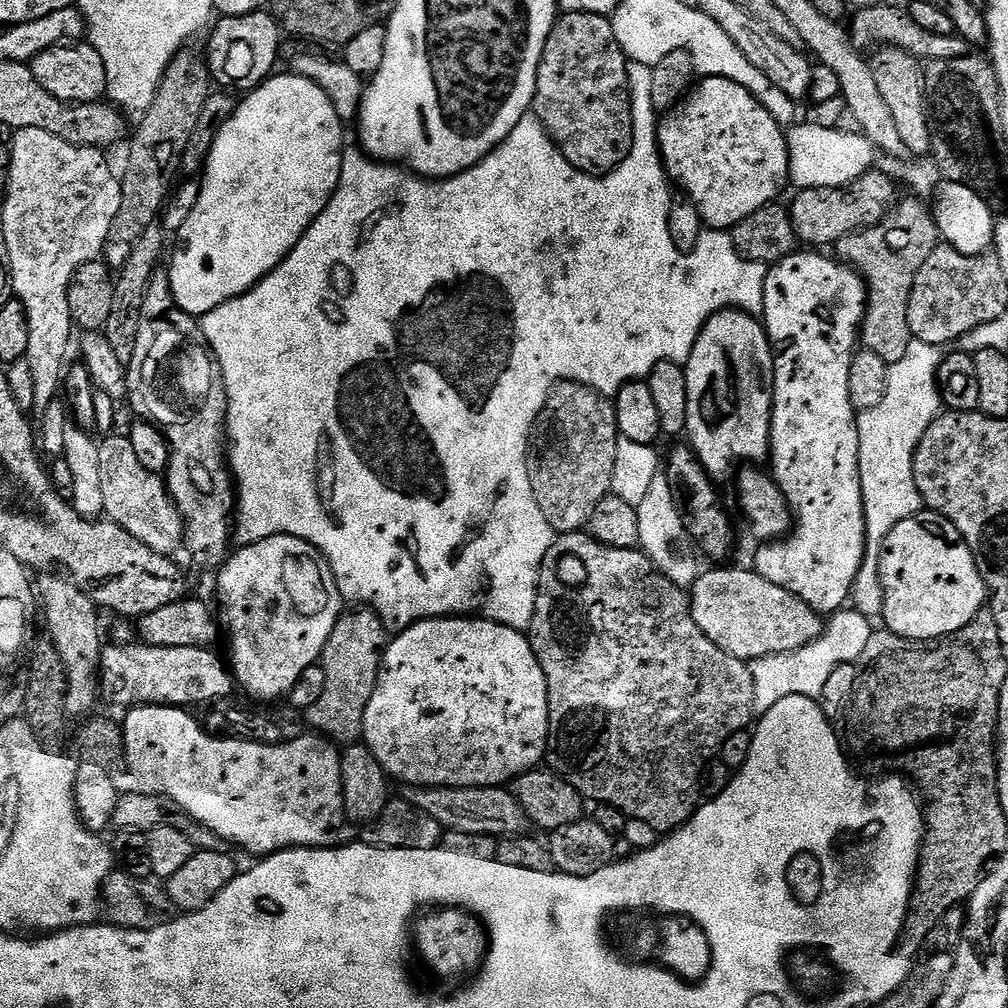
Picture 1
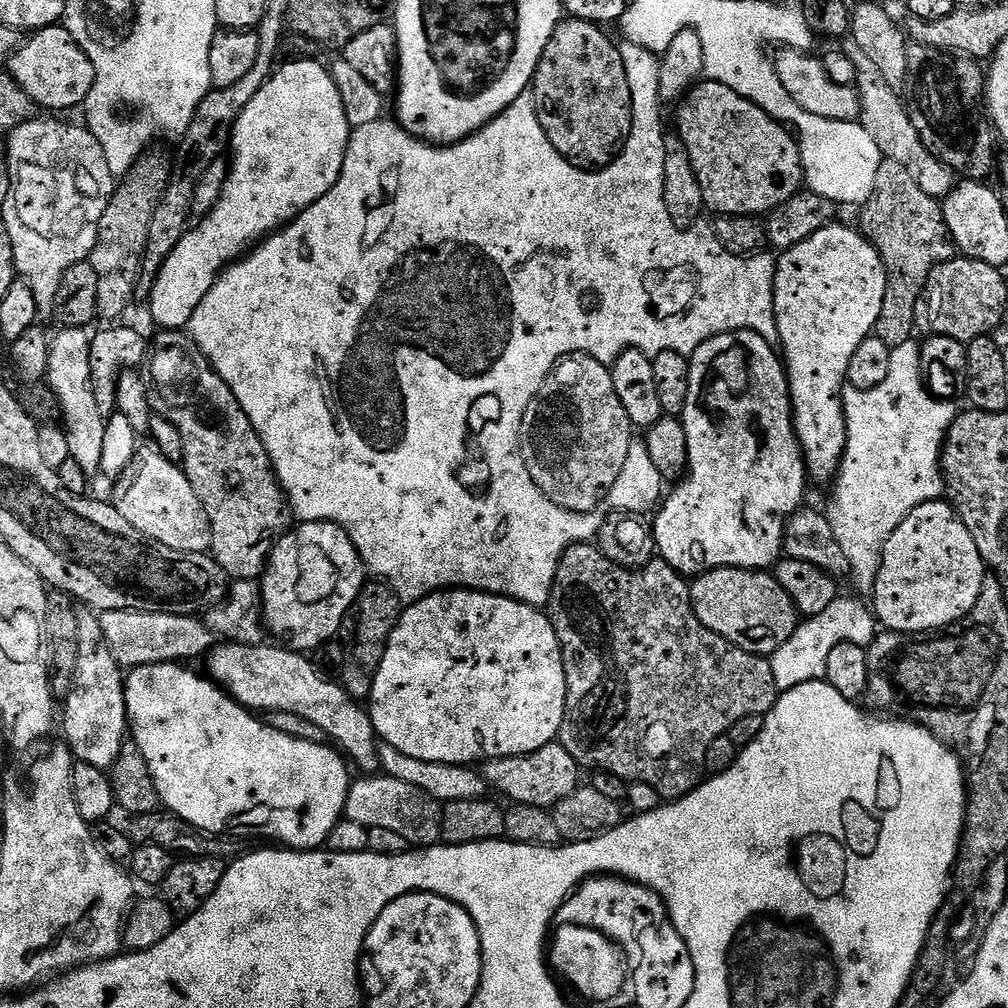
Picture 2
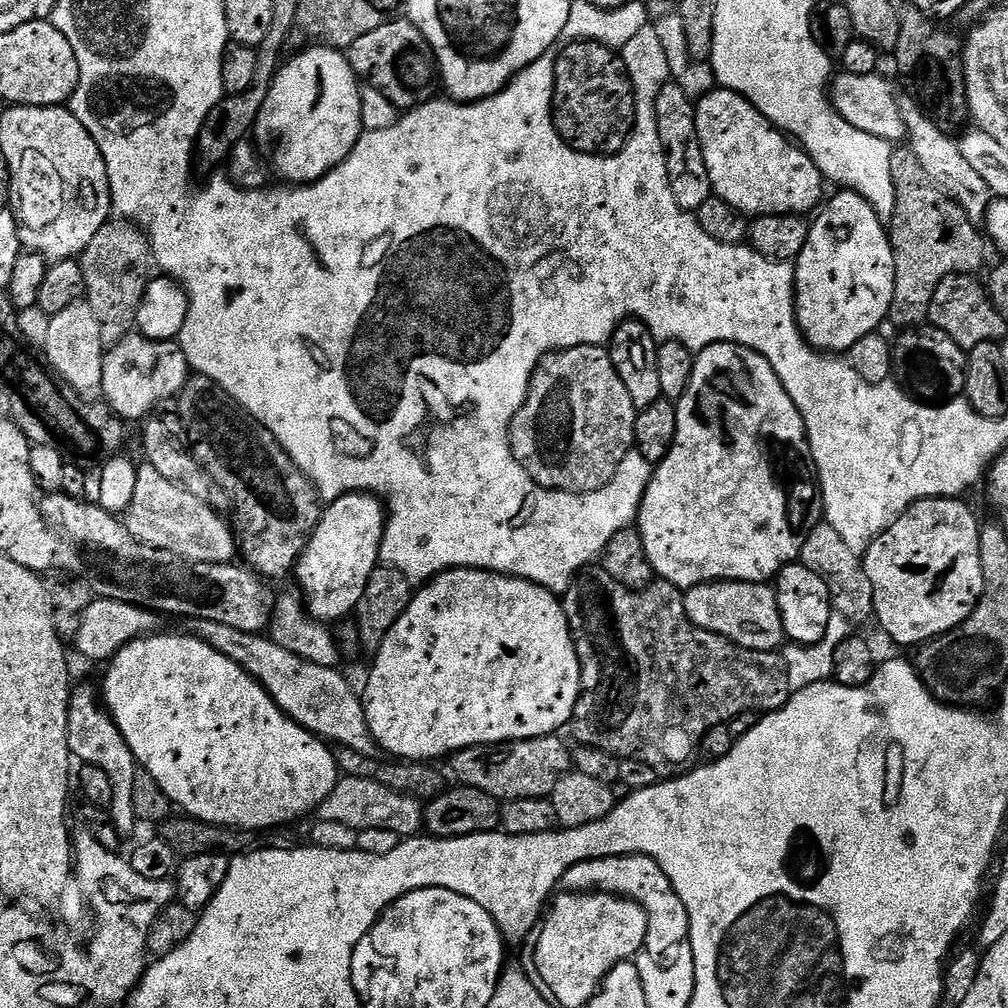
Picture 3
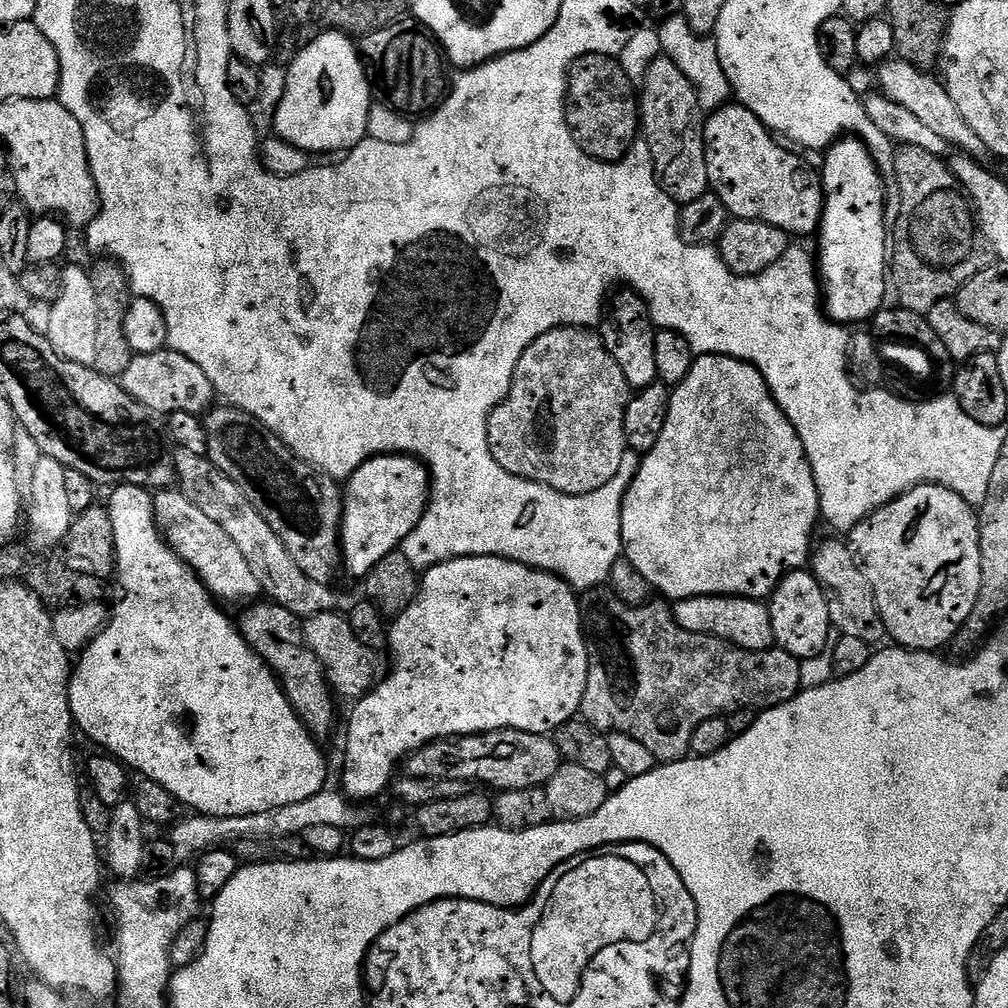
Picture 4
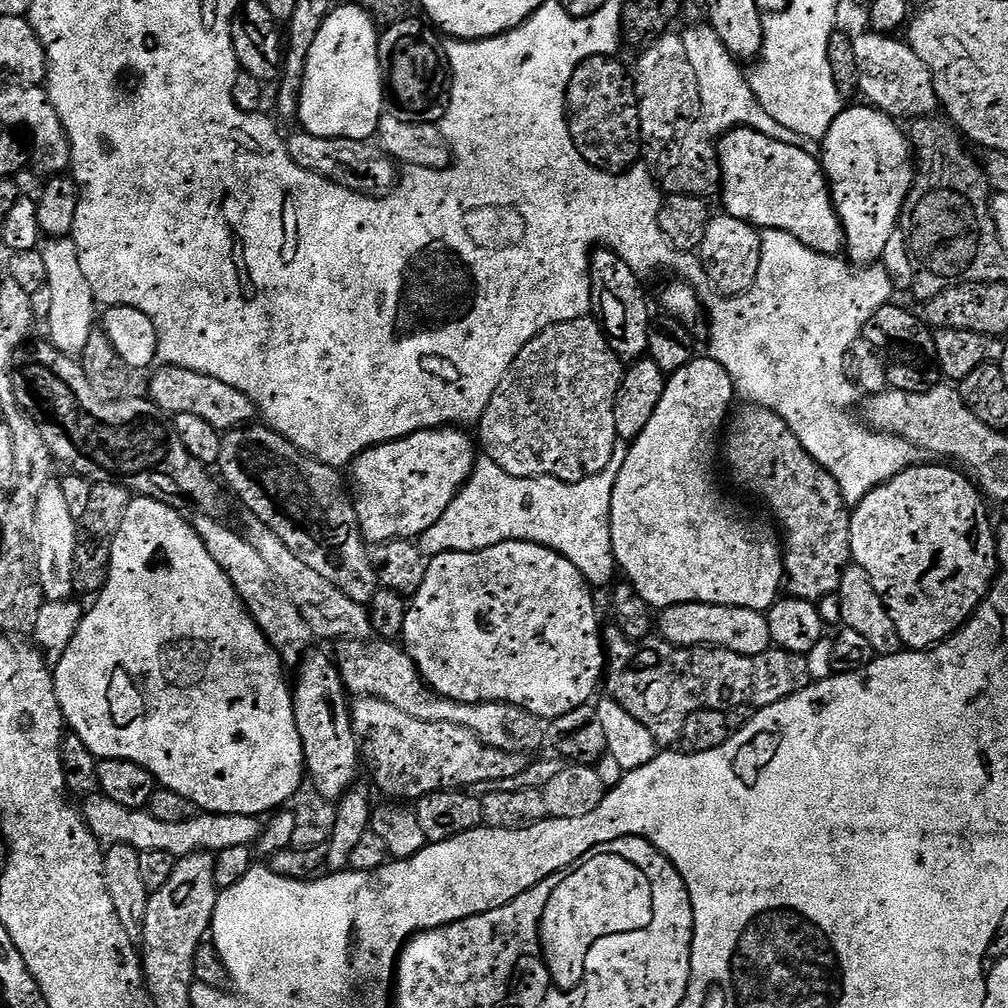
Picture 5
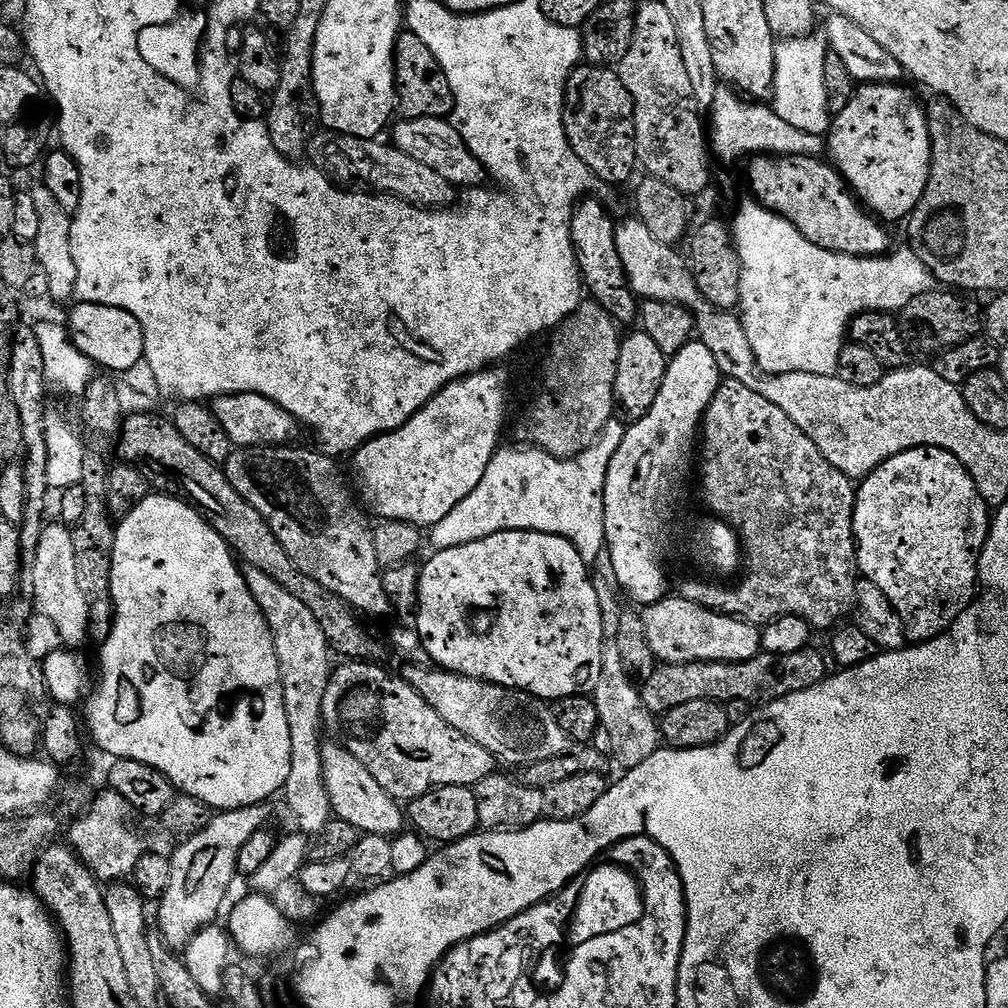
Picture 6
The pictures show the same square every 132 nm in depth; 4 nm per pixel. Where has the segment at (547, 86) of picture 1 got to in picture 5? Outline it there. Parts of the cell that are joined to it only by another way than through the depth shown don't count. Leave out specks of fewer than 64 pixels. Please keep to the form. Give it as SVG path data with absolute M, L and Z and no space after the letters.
M594 56L582 61L574 70L568 83L568 107L566 109L568 129L578 154L582 154L582 158L590 166L601 168L604 172L614 173L628 171L642 156L642 145L636 133L638 128L636 89L629 83L629 69L627 72L617 60L611 56Z

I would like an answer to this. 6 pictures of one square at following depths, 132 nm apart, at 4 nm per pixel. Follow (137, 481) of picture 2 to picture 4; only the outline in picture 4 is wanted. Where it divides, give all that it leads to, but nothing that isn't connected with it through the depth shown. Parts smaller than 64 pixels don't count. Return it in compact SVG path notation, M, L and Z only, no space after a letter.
M160 490L155 493L156 527L168 545L192 567L213 597L250 602L261 595L260 584L251 572L244 555L213 519L206 518L179 490Z

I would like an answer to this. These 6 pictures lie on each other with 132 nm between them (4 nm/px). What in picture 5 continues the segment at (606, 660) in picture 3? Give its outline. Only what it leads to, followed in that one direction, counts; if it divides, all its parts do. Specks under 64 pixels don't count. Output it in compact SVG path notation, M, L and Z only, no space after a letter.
M663 638L655 639L645 639L642 646L648 649L648 652L642 648L638 652L644 658L644 696L640 696L640 700L628 700L624 708L652 732L653 738L660 746L675 745L680 739L680 731L686 718L704 708L731 710L747 704L749 708L759 710L793 696L800 689L807 688L810 683L807 659L803 655L786 652L775 646L762 654L747 656L729 648L677 648Z

